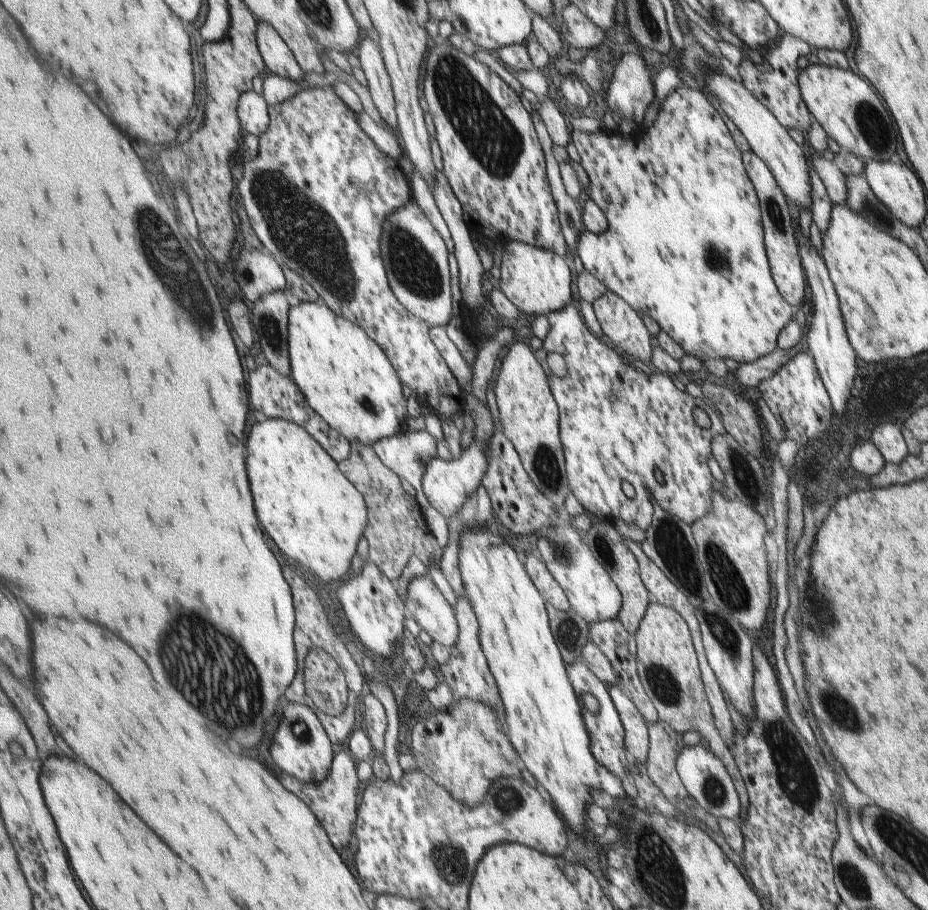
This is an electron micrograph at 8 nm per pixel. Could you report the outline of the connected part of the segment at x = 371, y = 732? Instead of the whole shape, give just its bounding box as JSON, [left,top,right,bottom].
[363,694,388,754]

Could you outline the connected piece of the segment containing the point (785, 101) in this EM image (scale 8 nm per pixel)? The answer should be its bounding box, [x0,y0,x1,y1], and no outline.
[736,33,813,135]

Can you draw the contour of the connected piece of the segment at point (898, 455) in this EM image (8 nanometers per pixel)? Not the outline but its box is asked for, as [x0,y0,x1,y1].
[870,423,907,465]

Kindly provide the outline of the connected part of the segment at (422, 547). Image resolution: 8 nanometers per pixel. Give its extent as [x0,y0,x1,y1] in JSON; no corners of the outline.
[339,444,444,582]

